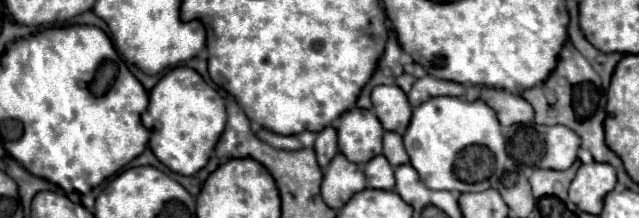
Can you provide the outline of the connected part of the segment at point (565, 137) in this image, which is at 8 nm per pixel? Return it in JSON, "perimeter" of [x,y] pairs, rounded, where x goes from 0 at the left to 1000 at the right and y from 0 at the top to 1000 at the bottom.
{"perimeter":[[[839,578],[851,624],[854,706],[845,734],[845,771],[886,780],[898,752],[901,697],[908,679],[908,624],[889,578]]]}

